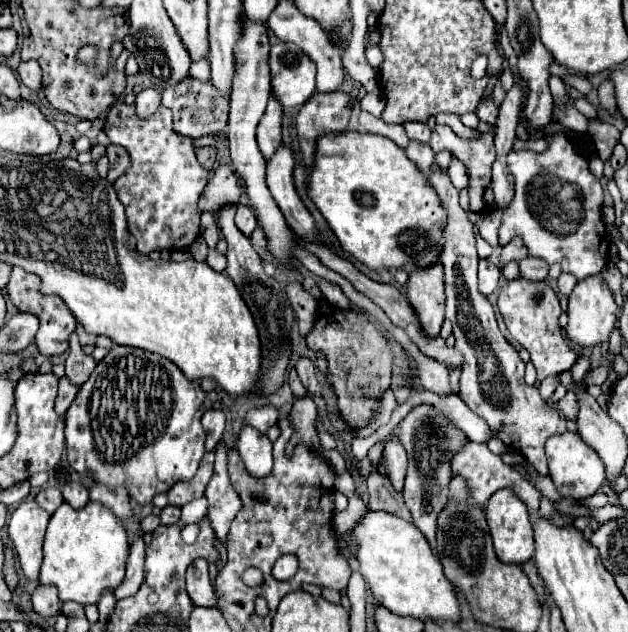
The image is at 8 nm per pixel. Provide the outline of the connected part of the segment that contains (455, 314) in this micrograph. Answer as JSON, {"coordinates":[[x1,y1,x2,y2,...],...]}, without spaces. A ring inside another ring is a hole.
{"coordinates":[[431,166,431,186,435,188,441,206,447,212,447,226,443,230,443,250,441,262,445,268,445,294,447,294,447,318,453,322,455,348,463,356,463,372,459,380,459,398,479,416,483,418,491,434,503,440,513,450,519,450,529,462,539,470,539,474,547,476,545,462,545,440,553,434,565,432,565,418,559,410,551,408,541,396,539,390,527,386,523,380,525,362,519,352,505,340,499,330,493,306,485,296,479,294,477,286,477,250,473,238,473,224,467,220,465,210,459,204,459,190,451,184,449,176,437,172],[509,388,509,390,507,390],[509,392,509,400,507,400]]}

